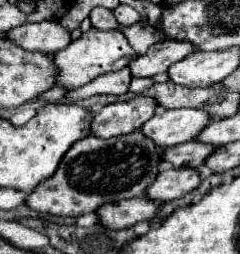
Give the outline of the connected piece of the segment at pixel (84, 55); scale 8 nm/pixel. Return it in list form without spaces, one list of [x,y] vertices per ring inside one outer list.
[[[92,27],[90,31],[82,33],[76,41],[72,41],[66,49],[62,49],[54,55],[54,63],[60,69],[58,85],[64,85],[68,91],[78,89],[104,73],[120,71],[120,69],[128,67],[130,61],[134,61],[136,57],[138,57],[136,51],[130,47],[130,43],[122,31],[116,31],[116,29],[102,31],[102,29]]]

